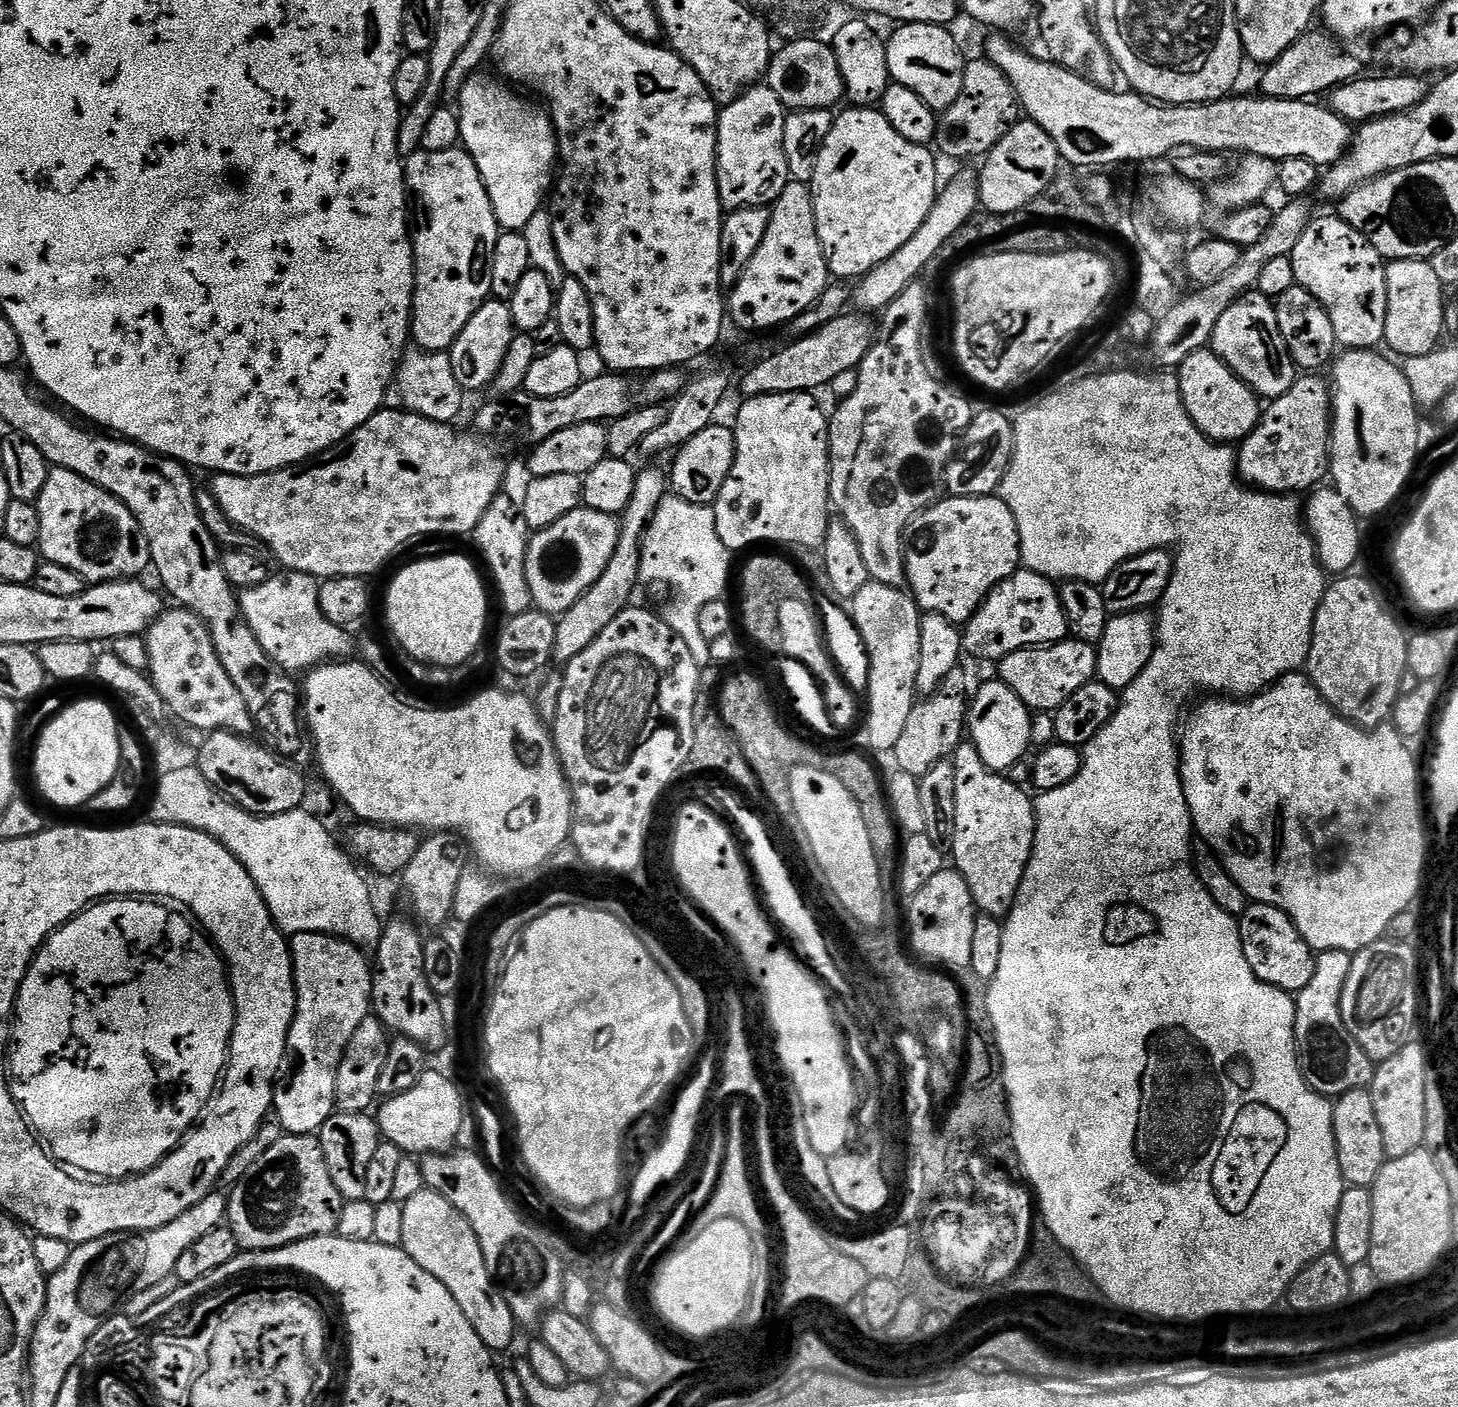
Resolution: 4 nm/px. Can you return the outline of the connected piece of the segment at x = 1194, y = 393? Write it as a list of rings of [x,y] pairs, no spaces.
[[[1211,347],[1199,348],[1197,352],[1190,354],[1190,358],[1186,358],[1180,364],[1178,375],[1180,377],[1180,397],[1186,406],[1186,414],[1190,414],[1194,426],[1198,426],[1198,430],[1202,430],[1202,434],[1208,439],[1215,440],[1218,444],[1235,445],[1245,440],[1254,430],[1256,423],[1260,421],[1262,404],[1256,393],[1232,373],[1230,366],[1226,366],[1222,358],[1212,353]]]

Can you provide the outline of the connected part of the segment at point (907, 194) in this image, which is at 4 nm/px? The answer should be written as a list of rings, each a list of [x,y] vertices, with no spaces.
[[[852,106],[849,109],[833,119],[830,134],[826,134],[826,142],[816,156],[810,181],[820,245],[829,273],[840,282],[865,276],[878,262],[886,262],[902,242],[910,242],[922,222],[926,222],[926,214],[930,214],[938,195],[937,157],[931,147],[906,142],[875,107]]]

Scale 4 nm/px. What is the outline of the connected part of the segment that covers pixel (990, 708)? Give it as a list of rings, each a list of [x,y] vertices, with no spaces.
[[[999,678],[988,680],[980,689],[973,691],[968,706],[968,719],[966,721],[966,736],[972,745],[978,750],[982,762],[991,772],[1007,773],[1009,768],[1021,763],[1024,755],[1030,752],[1032,739],[1030,738],[1030,726],[1033,713],[1006,686]]]

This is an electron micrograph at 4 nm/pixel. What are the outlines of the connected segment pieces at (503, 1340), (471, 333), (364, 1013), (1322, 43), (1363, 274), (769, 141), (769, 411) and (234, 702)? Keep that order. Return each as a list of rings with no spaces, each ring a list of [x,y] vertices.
[[[425,1190],[414,1194],[414,1198],[407,1200],[403,1206],[402,1247],[404,1252],[410,1254],[410,1258],[414,1258],[414,1262],[418,1262],[422,1270],[426,1270],[426,1274],[434,1274],[434,1278],[438,1278],[438,1282],[442,1282],[442,1286],[450,1290],[450,1298],[454,1298],[454,1302],[462,1306],[462,1314],[466,1314],[466,1322],[474,1326],[478,1338],[482,1338],[489,1352],[499,1354],[506,1351],[516,1340],[518,1325],[510,1306],[506,1306],[503,1291],[493,1282],[490,1270],[486,1270],[484,1251],[470,1222],[466,1222],[463,1214],[454,1210],[454,1206],[450,1206],[450,1202],[446,1202],[446,1198],[442,1198],[442,1194],[437,1192]]]
[[[495,298],[485,300],[481,308],[472,315],[470,322],[462,326],[462,334],[458,334],[448,352],[454,366],[454,378],[458,378],[458,386],[468,394],[478,391],[479,388],[487,389],[500,373],[506,350],[510,350],[510,342],[517,334],[507,303]]]
[[[300,932],[296,936],[291,937],[290,947],[292,949],[292,969],[294,970],[294,986],[296,987],[296,1013],[292,1019],[290,1026],[290,1034],[288,1035],[288,1052],[290,1053],[290,1068],[292,1064],[292,1077],[288,1080],[288,1085],[277,1087],[272,1093],[272,1106],[274,1109],[275,1119],[280,1121],[284,1127],[285,1133],[289,1136],[310,1136],[319,1133],[322,1125],[326,1122],[326,1118],[330,1118],[336,1111],[336,1087],[338,1086],[338,1066],[342,1062],[342,1054],[346,1050],[346,1046],[350,1042],[350,1038],[354,1038],[354,1030],[358,1030],[359,1023],[363,1022],[370,1015],[370,1001],[372,999],[372,964],[370,963],[363,951],[351,940],[342,940],[338,936],[327,936],[321,932]]]
[[[1309,30],[1295,40],[1273,64],[1267,65],[1260,76],[1261,97],[1269,100],[1312,100],[1331,93],[1333,88],[1357,79],[1364,68],[1364,56],[1351,52],[1345,41],[1327,31]]]
[[[1317,215],[1306,226],[1306,234],[1298,238],[1291,254],[1294,278],[1297,285],[1305,288],[1330,314],[1334,326],[1334,338],[1344,350],[1376,350],[1384,344],[1386,334],[1386,310],[1388,309],[1388,287],[1386,286],[1386,261],[1374,250],[1374,246],[1354,226],[1350,226],[1339,215]]]
[[[767,86],[747,88],[734,102],[719,109],[716,121],[716,177],[720,204],[726,210],[734,208],[767,208],[775,204],[790,182],[786,150],[784,149],[784,103]]]
[[[791,392],[790,394],[770,394],[769,396],[753,396],[743,401],[740,413],[736,416],[734,431],[736,434],[736,457],[734,466],[722,482],[722,490],[715,502],[716,525],[718,526],[718,538],[729,550],[736,548],[748,548],[751,544],[760,544],[763,540],[773,540],[776,544],[801,544],[804,548],[819,549],[824,543],[824,535],[828,532],[830,523],[830,501],[828,498],[828,421],[822,409],[816,405],[817,397],[810,392]]]
[[[179,606],[165,607],[156,617],[153,624],[148,625],[144,636],[144,655],[146,657],[146,672],[151,676],[152,684],[164,700],[164,707],[169,713],[173,712],[184,724],[197,728],[200,734],[213,732],[239,732],[248,734],[253,731],[252,719],[246,710],[246,702],[242,702],[242,694],[230,682],[230,674],[218,662],[218,654],[214,650],[212,635],[208,628],[193,612]]]

